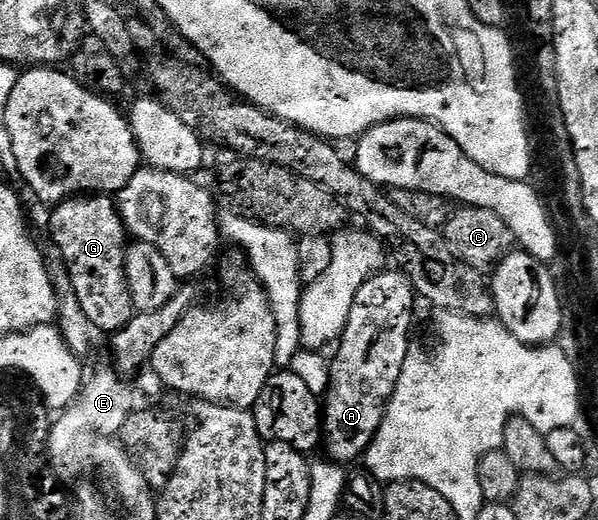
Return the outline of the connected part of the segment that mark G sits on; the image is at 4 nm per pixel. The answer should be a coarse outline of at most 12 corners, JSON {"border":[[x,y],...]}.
{"border":[[114,198],[63,200],[51,239],[96,332],[137,314]]}

